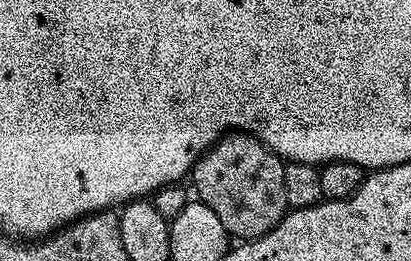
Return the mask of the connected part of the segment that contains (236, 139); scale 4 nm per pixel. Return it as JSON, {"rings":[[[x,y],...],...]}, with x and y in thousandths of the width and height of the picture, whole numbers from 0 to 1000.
{"rings":[[[560,506],[509,563],[487,605],[479,609],[477,636],[465,655],[470,682],[467,724],[479,724],[477,755],[523,828],[533,828],[543,874],[557,900],[577,920],[613,920],[635,912],[650,889],[672,874],[706,801],[698,782],[698,736],[689,724],[689,674],[693,670],[696,625],[659,567],[642,559],[628,529],[611,513],[589,513],[584,506]]]}

